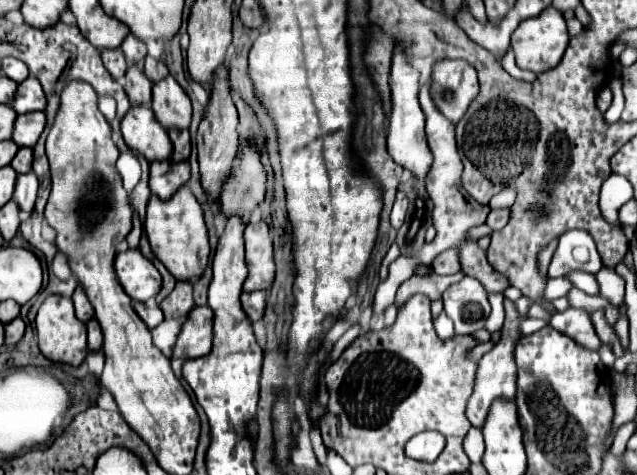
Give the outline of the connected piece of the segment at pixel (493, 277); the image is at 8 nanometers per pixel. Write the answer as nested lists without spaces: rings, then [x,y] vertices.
[[[427,79],[423,85],[421,85],[421,91],[419,91],[419,103],[423,107],[423,113],[427,117],[427,123],[425,123],[425,135],[427,135],[427,143],[429,143],[429,149],[433,153],[433,165],[425,177],[425,185],[427,185],[427,193],[433,201],[433,225],[437,225],[437,237],[431,241],[431,243],[425,243],[421,247],[421,251],[413,253],[413,255],[401,255],[397,257],[391,265],[389,265],[389,273],[387,277],[379,283],[377,291],[375,291],[375,303],[373,303],[373,309],[375,311],[383,311],[387,309],[393,301],[395,301],[395,293],[397,293],[397,287],[407,281],[415,271],[417,267],[421,265],[431,265],[433,259],[447,251],[447,249],[457,249],[459,251],[459,263],[461,263],[461,271],[469,277],[475,277],[481,281],[481,285],[487,289],[487,291],[499,291],[503,293],[507,287],[509,287],[509,281],[497,273],[487,257],[485,257],[485,251],[477,245],[475,239],[469,237],[469,229],[477,227],[477,225],[483,225],[485,219],[487,219],[487,213],[489,213],[489,205],[481,205],[477,203],[475,199],[471,199],[471,195],[467,195],[467,191],[463,191],[461,187],[461,171],[463,171],[463,163],[459,159],[459,153],[457,153],[457,145],[455,145],[455,123],[449,121],[439,109],[437,105],[433,103],[433,97],[431,97],[431,79]]]

